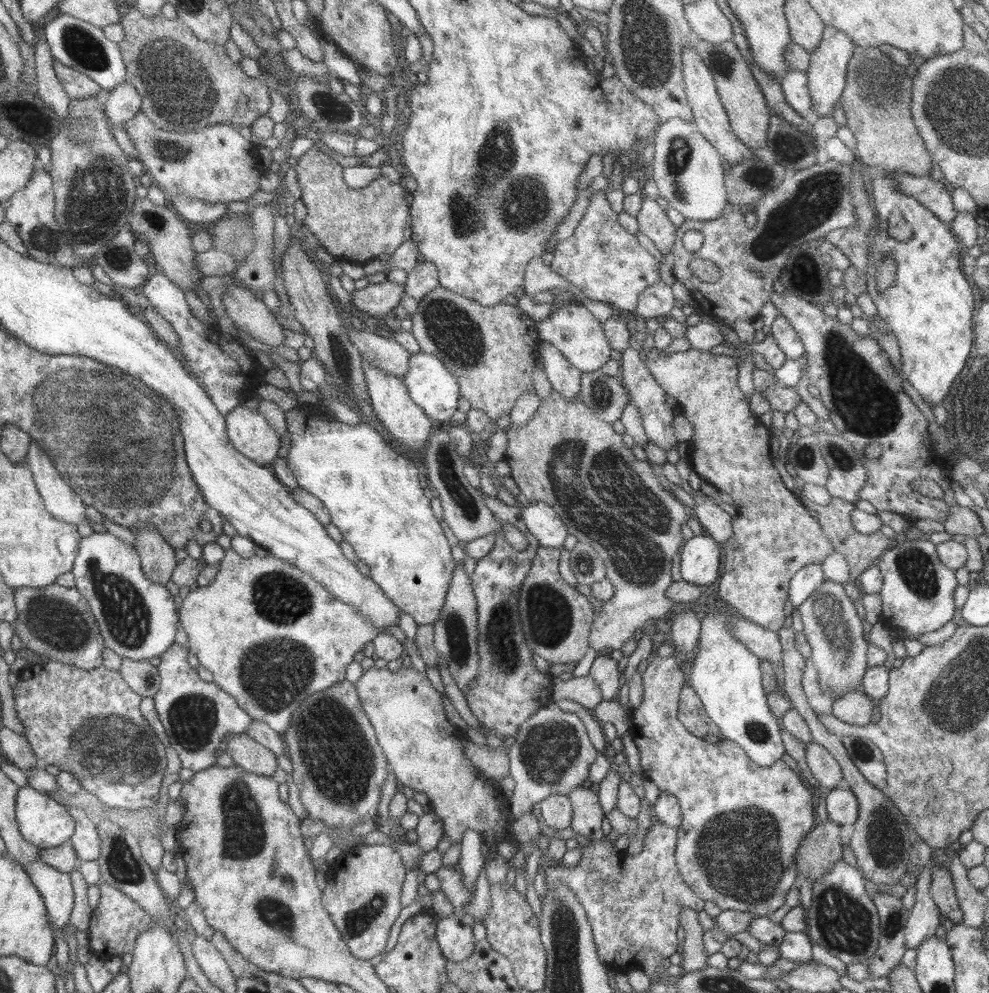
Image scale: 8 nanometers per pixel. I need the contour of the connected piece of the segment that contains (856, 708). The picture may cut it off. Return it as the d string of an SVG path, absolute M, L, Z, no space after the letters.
M857 688L834 700L831 707L838 720L861 727L871 723L874 702Z

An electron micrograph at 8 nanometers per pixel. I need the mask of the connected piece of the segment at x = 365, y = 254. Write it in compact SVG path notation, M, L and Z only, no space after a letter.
M315 146L308 149L295 163L295 170L299 180L301 199L306 206L304 225L313 232L321 246L326 248L326 252L334 255L336 259L363 265L367 260L374 259L382 252L391 255L403 242L411 238L413 232L410 198L403 183L394 183L381 175L366 187L352 189L343 179L344 167Z

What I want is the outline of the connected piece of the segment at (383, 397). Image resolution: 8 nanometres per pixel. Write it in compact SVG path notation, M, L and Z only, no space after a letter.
M369 362L364 364L365 379L367 382L368 396L370 404L378 417L378 421L384 425L384 429L390 433L390 437L402 445L406 451L415 453L424 448L428 435L432 432L431 418L424 414L422 408L411 398L404 384L403 377L387 374L374 364Z

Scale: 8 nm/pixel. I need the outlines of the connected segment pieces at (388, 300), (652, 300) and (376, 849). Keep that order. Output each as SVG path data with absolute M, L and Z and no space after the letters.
M386 279L378 284L369 284L364 289L356 289L351 295L351 304L354 309L374 318L384 318L390 310L399 305L404 293L404 284L392 283Z
M660 279L656 284L649 286L638 295L635 313L642 318L654 318L654 316L669 316L674 305L671 285Z
M360 844L345 849L344 855L327 871L327 885L321 897L322 905L354 957L369 961L386 948L391 928L403 909L400 898L405 874L398 850L394 851L392 847L380 844Z

